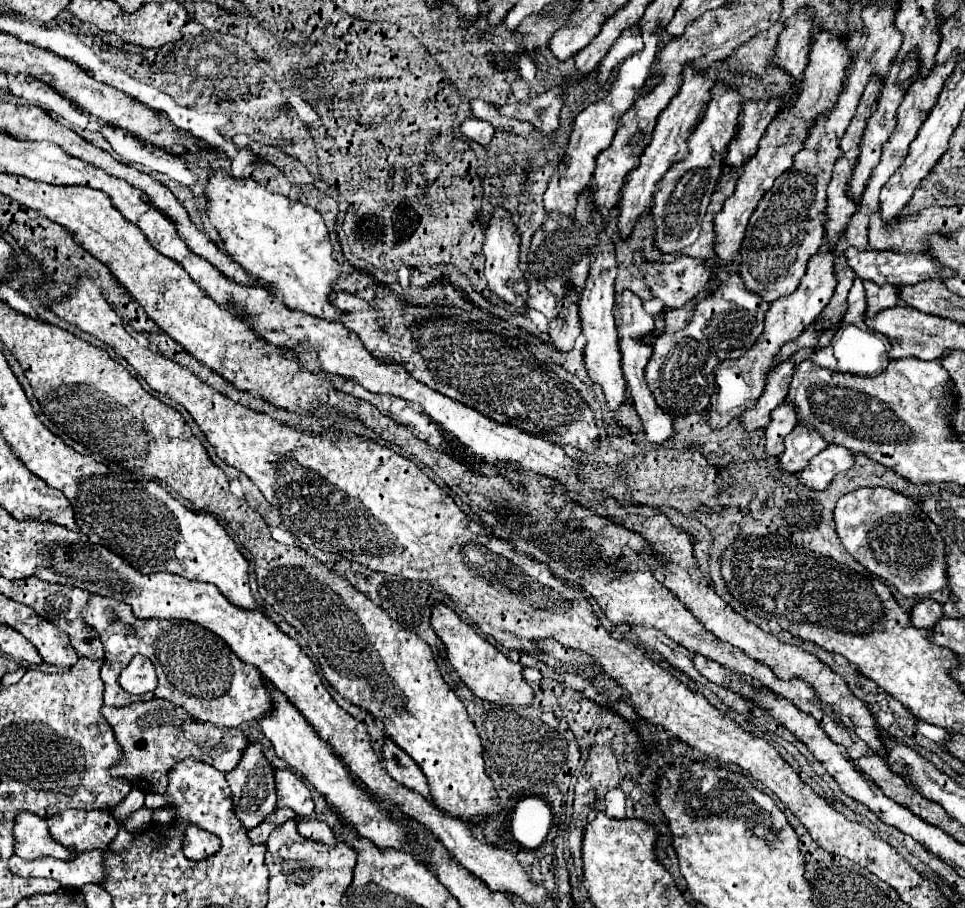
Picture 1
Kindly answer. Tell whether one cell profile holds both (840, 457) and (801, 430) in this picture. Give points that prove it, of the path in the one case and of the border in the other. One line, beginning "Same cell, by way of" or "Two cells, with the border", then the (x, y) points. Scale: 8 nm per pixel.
Two cells, with the border (798, 474), (808, 467), (810, 460), (814, 456), (817, 456), (829, 445)

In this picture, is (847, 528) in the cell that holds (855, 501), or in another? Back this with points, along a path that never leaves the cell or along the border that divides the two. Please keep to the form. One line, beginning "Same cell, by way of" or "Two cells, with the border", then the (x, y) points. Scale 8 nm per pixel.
Same cell, by way of (850, 514)

